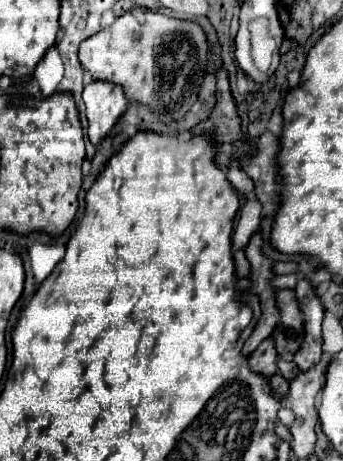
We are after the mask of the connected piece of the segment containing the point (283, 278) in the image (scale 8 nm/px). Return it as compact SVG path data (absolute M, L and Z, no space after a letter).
M296 274L277 275L272 282L272 286L275 289L294 289L297 282Z

